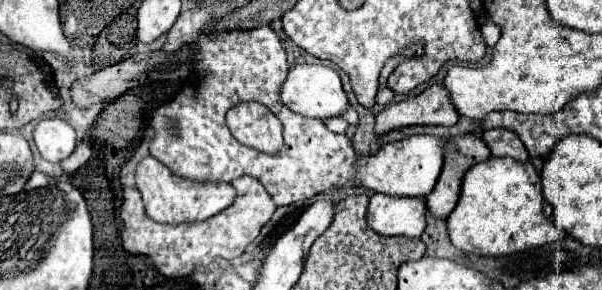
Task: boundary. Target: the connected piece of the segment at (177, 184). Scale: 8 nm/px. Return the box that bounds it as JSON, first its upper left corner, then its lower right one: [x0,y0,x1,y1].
[135,157,237,225]

